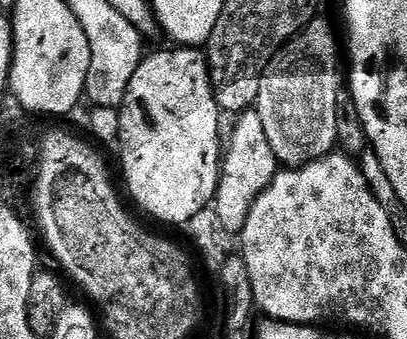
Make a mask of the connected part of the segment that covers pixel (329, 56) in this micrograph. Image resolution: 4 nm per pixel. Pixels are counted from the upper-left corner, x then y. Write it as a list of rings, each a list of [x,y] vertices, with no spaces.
[[[323,19],[312,20],[276,52],[254,107],[265,125],[273,154],[287,168],[303,168],[322,156],[330,156],[338,145],[337,100],[345,88],[339,73],[341,40],[335,37],[330,22]]]

